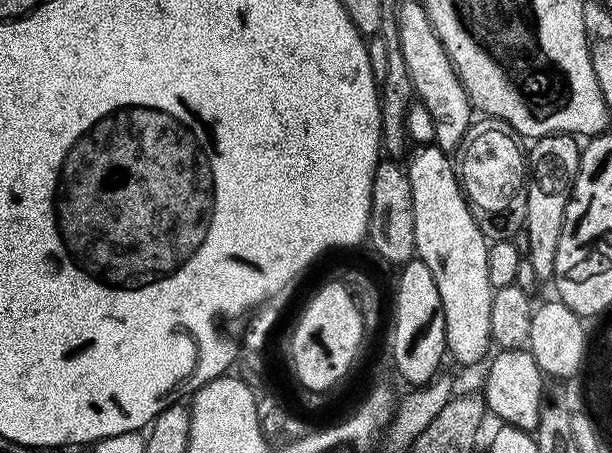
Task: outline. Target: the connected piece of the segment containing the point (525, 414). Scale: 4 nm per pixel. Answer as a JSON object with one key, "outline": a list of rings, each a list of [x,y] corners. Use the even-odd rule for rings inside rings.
{"outline":[[[505,348],[491,357],[488,377],[484,380],[482,395],[487,411],[496,415],[500,422],[510,428],[521,428],[523,432],[535,433],[538,426],[540,404],[546,391],[546,377],[540,371],[538,362],[534,362],[531,352],[524,348]]]}

